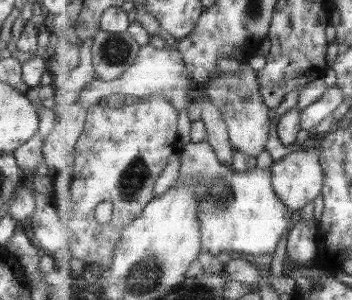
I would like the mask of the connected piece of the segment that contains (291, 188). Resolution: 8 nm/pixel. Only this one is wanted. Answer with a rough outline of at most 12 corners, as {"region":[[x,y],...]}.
{"region":[[319,146],[301,148],[271,167],[294,212],[308,213],[324,192]]}

